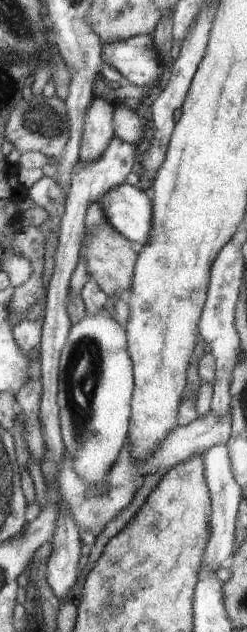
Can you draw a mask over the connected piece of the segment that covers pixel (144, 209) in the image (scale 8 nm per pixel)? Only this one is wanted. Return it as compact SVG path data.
M121 183L99 196L105 220L130 242L145 246L153 228L153 204L139 187Z

